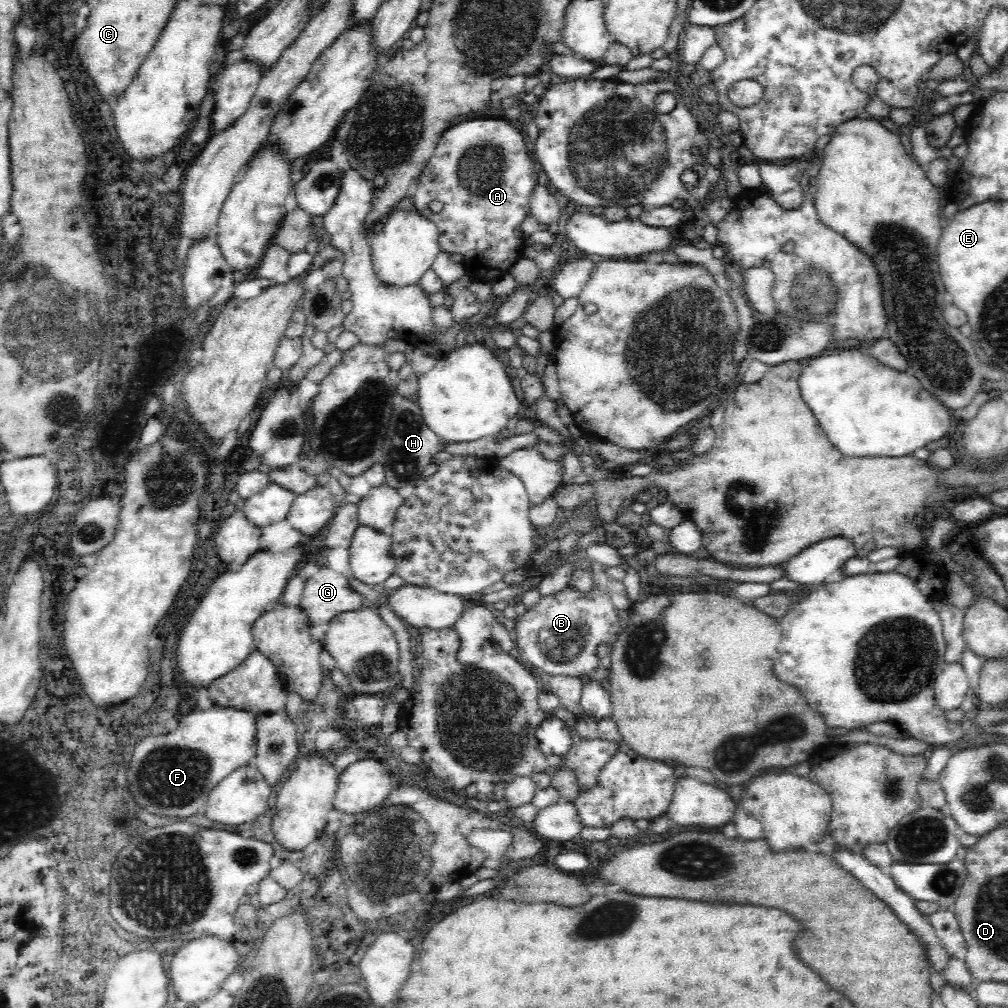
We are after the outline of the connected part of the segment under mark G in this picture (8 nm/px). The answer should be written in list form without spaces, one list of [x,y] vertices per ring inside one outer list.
[[[328,566],[321,567],[307,580],[299,602],[309,627],[328,624],[336,615],[358,610],[366,604],[367,601],[348,583],[348,576]]]

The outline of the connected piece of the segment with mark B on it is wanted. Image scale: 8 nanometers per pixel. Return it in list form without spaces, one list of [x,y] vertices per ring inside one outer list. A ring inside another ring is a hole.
[[[568,584],[560,591],[541,595],[535,604],[526,608],[524,614],[514,618],[517,657],[525,666],[537,668],[546,677],[562,675],[586,679],[592,672],[598,672],[598,645],[606,645],[610,649],[624,630],[626,616],[618,616],[618,612],[610,595],[597,584],[592,584],[587,592]]]

